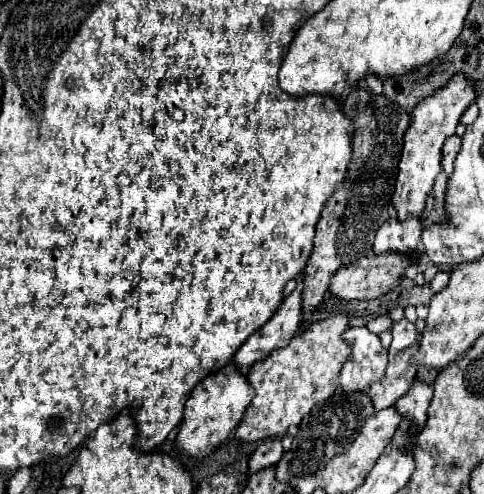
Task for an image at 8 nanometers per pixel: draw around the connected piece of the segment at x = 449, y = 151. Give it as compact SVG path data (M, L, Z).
M451 136L445 144L443 144L443 170L453 170L453 162L455 162L455 156L461 148L461 138L459 136Z

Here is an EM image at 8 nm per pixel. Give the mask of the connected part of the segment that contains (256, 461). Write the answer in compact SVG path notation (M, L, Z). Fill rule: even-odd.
M269 440L269 442L259 444L259 448L249 458L249 476L263 468L275 466L275 462L277 462L277 458L281 458L281 454L283 454L283 448L281 448L279 440Z

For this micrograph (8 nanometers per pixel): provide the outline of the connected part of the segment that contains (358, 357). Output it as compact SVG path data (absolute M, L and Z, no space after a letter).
M365 326L345 330L343 340L349 342L351 356L339 374L339 386L345 396L367 392L373 382L379 382L385 376L387 350L381 346L379 336Z

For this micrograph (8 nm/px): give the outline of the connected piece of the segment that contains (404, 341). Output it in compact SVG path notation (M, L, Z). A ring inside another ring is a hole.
M409 320L395 322L391 326L391 334L393 334L393 342L391 342L391 348L389 348L389 360L393 360L407 346L419 342L419 332L417 332L415 324L411 324Z

